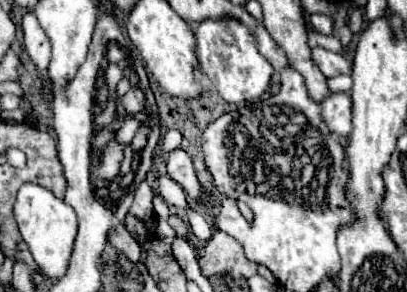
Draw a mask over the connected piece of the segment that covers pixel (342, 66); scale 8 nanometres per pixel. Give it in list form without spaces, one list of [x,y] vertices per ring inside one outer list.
[[[317,47],[313,51],[313,59],[317,63],[317,67],[327,75],[327,77],[337,77],[337,75],[351,75],[353,67],[351,63],[347,63],[345,57],[333,53],[333,51],[327,51],[327,49],[321,49]]]

